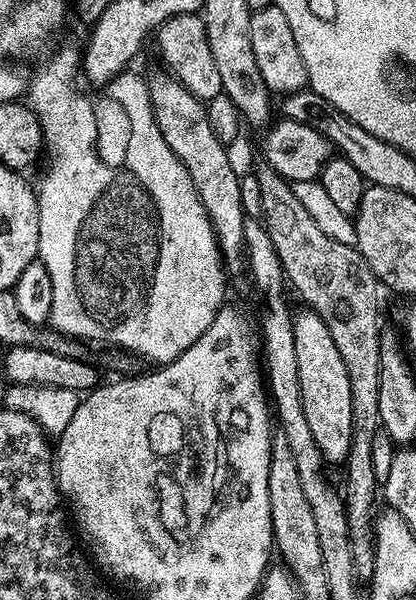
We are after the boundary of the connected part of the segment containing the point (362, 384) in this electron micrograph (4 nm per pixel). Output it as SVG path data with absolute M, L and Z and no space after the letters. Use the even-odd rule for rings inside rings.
M263 161L258 162L255 174L259 181L259 194L263 197L263 209L261 219L265 229L271 237L271 245L281 262L284 276L288 286L302 299L305 304L327 327L331 334L331 341L339 351L339 357L343 360L344 368L347 369L348 385L351 387L351 445L346 450L345 462L345 491L343 490L343 502L345 505L345 516L348 517L349 540L352 543L352 561L356 575L360 580L367 581L373 576L375 543L373 540L373 503L375 491L379 489L373 475L371 465L371 446L373 439L380 432L381 418L379 417L379 369L381 368L381 347L379 329L379 301L377 299L378 280L375 279L373 271L366 265L365 259L359 250L354 247L332 242L329 237L318 226L315 219L303 205L299 205L299 197L295 197L292 186L271 169Z

